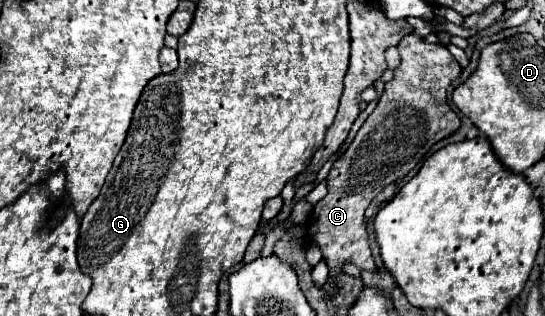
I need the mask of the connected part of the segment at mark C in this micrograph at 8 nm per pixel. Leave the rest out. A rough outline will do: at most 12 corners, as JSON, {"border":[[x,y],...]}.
{"border":[[406,36],[382,100],[332,164],[308,240],[376,268],[368,204],[460,128],[462,66]]}

